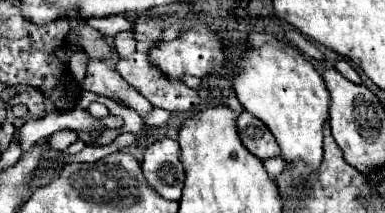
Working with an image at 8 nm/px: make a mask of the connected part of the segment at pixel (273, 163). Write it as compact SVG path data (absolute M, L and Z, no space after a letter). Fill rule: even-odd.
M273 157L273 159L267 159L267 161L263 161L263 165L265 165L267 173L271 175L271 179L275 179L275 177L281 173L281 169L283 169L285 161L283 161L281 157Z

